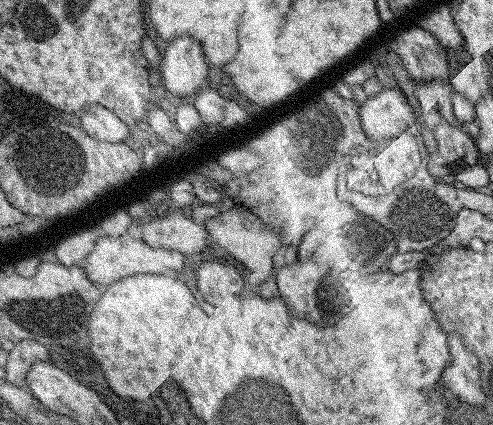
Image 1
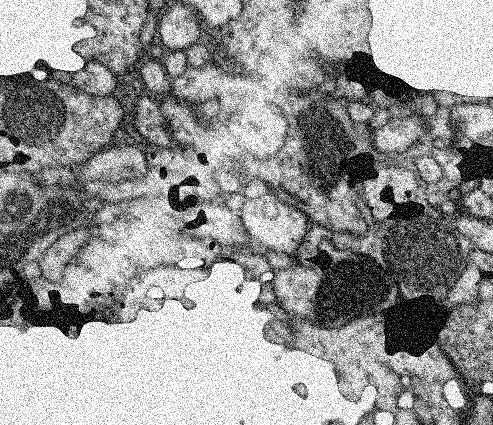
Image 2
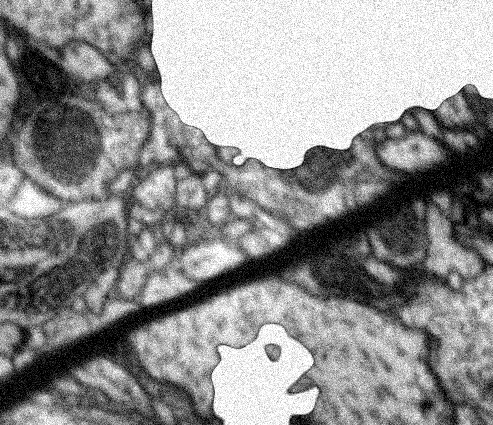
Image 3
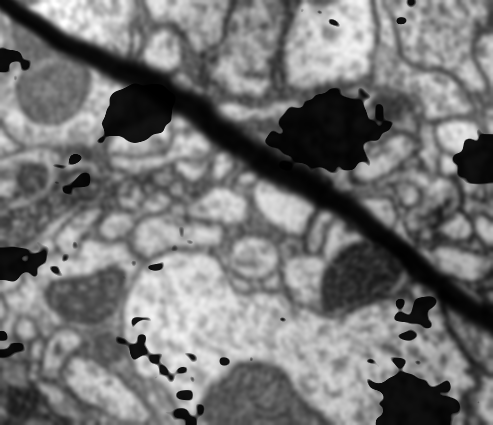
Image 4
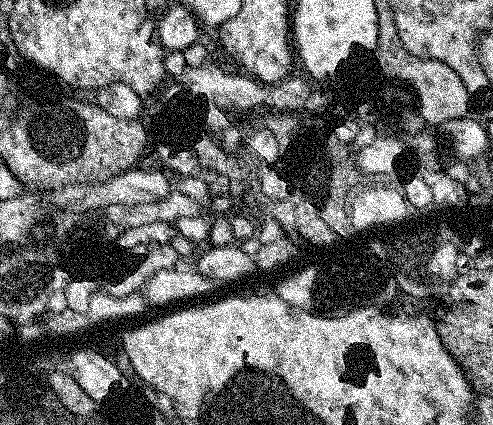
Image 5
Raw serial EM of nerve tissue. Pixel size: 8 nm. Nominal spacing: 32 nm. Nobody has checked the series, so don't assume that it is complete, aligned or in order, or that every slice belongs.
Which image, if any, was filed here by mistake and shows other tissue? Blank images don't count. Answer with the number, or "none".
none

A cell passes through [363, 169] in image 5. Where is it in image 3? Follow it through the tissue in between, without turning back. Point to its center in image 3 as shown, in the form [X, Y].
[419, 157]

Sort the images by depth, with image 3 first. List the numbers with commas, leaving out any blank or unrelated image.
3, 1, 4, 2, 5

